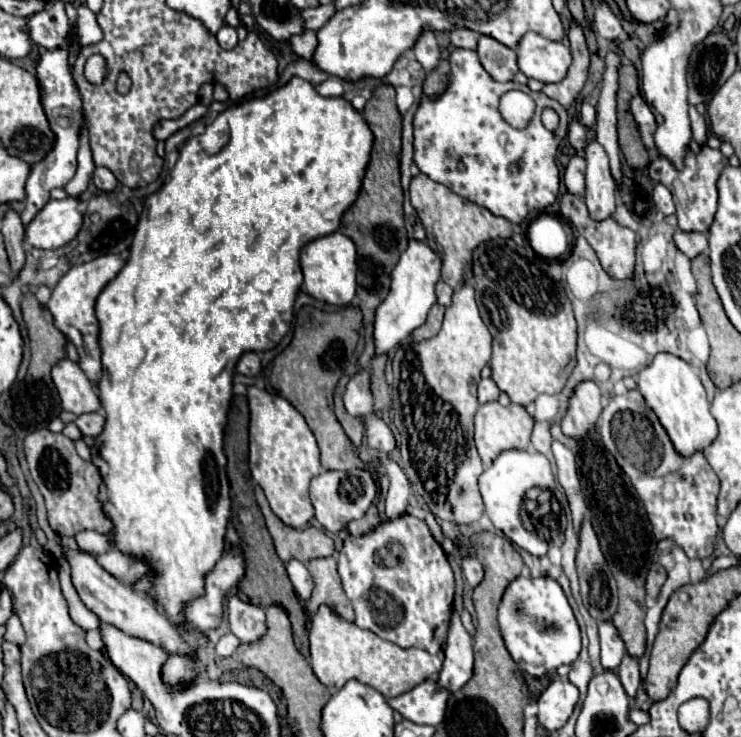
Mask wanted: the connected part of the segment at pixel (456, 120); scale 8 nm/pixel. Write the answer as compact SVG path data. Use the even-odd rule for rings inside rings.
M456 48L456 50L450 54L450 80L448 80L446 92L444 92L442 96L438 96L436 100L432 100L430 96L422 94L420 106L418 106L418 110L416 110L416 116L414 116L414 162L416 162L416 166L420 168L420 172L424 172L424 174L430 176L432 180L444 184L448 190L452 190L452 192L458 194L460 198L470 200L470 202L474 202L474 204L478 204L478 206L484 206L484 208L488 208L492 214L502 216L502 218L506 218L506 220L512 222L512 224L520 224L520 222L528 216L528 212L532 212L532 210L542 210L542 208L546 208L546 206L550 206L550 204L556 202L558 186L560 186L560 172L558 172L558 166L556 166L556 152L558 152L560 140L566 136L568 122L570 122L570 120L568 120L566 108L564 108L562 104L556 104L556 100L544 96L542 92L532 92L528 86L522 86L522 84L518 84L518 82L514 82L514 80L512 80L512 82L498 82L498 80L494 80L494 78L482 68L476 50L462 50L462 48ZM518 88L522 88L522 92L530 94L530 96L534 98L534 102L536 102L536 112L534 112L532 120L528 122L528 126L522 128L522 130L520 130L520 128L512 128L512 126L502 118L502 114L500 114L500 110L498 110L498 102L500 102L502 94L506 94L508 90L518 90ZM546 106L554 108L554 110L558 112L558 116L560 116L560 126L558 126L554 132L548 132L548 130L542 126L542 122L540 122L540 114L542 114L542 110L544 110Z

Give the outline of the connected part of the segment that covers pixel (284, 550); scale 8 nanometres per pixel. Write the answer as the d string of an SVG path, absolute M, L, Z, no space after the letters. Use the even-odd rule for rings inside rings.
M260 486L254 488L256 494L256 502L264 514L268 532L274 540L276 552L280 556L282 562L290 562L292 558L300 560L302 564L308 564L312 558L320 558L320 556L332 556L334 554L334 542L316 528L304 528L304 530L294 530L290 526L286 526L268 506L264 492Z

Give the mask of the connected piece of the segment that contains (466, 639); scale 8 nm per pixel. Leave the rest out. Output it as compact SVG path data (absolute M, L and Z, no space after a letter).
M452 614L450 630L448 630L448 642L444 646L444 666L438 676L438 686L456 692L460 690L470 678L472 678L472 638L464 630L460 622L460 614Z

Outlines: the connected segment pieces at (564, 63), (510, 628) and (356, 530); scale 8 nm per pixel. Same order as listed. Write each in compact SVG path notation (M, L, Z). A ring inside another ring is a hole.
M526 32L520 38L516 56L520 72L544 84L560 82L572 62L572 56L562 42L548 40L536 32Z
M552 576L512 580L498 608L498 624L506 650L520 670L540 678L562 664L572 664L580 654L580 628L562 586Z
M372 504L372 506L368 508L368 514L366 514L366 516L362 516L360 520L352 520L352 522L348 524L348 532L350 532L352 536L368 534L378 522L380 522L380 518L378 518L378 510L376 510L376 506Z

